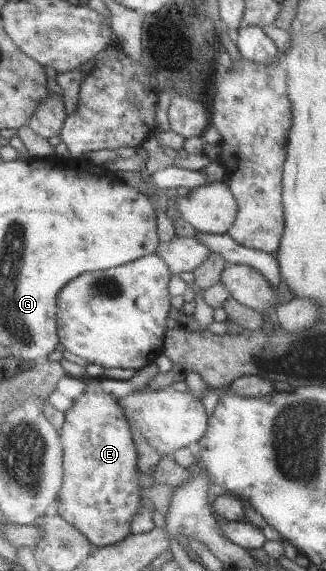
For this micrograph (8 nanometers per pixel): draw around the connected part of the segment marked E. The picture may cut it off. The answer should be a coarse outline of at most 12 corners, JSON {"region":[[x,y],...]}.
{"region":[[101,385],[66,413],[54,509],[95,545],[133,533],[138,451]]}

